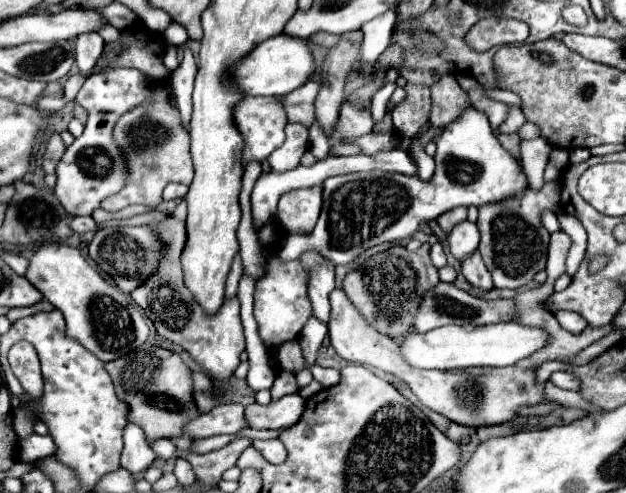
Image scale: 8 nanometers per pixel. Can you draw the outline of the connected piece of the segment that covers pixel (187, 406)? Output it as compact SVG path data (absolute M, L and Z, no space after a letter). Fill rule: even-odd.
M145 342L137 348L137 352L105 364L105 370L113 378L121 402L129 406L127 420L137 422L145 430L147 440L181 436L185 432L185 424L199 416L197 404L193 400L191 370L185 366L179 354Z

